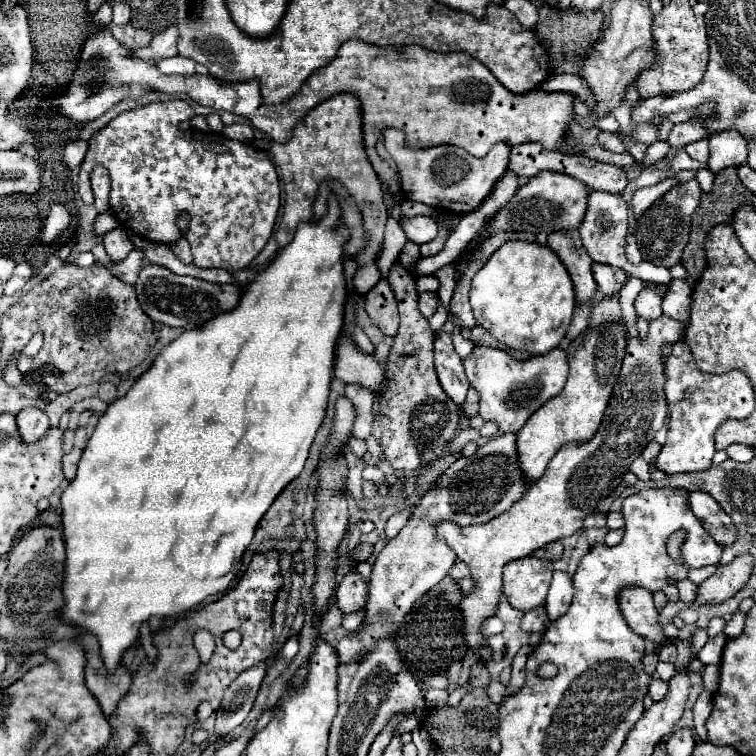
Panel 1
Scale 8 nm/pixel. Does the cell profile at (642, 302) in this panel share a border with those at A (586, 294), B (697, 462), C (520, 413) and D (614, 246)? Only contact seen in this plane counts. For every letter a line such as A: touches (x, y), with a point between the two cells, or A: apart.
A: apart
B: apart
C: apart
D: apart

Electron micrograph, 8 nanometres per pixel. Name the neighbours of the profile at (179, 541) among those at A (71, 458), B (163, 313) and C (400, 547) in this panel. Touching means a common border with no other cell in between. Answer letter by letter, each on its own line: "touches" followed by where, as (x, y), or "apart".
A: touches (77, 466)
B: touches (220, 313)
C: apart

